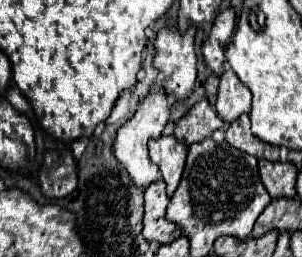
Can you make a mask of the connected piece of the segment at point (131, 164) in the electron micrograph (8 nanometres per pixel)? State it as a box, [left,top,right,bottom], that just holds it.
[114,92,170,188]

